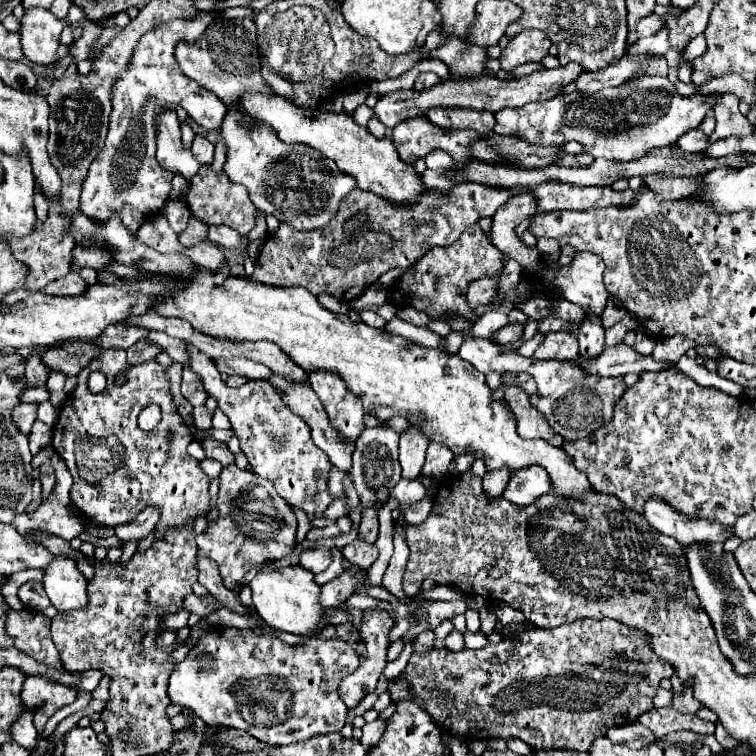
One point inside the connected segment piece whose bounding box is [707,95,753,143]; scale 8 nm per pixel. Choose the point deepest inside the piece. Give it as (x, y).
(730, 122)

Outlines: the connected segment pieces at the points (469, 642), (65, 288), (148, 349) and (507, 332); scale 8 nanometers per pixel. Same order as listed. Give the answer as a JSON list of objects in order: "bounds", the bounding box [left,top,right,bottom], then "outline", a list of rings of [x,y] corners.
[{"bounds":[465,631,489,649],"outline":[[[465,631],[465,645],[467,649],[479,649],[479,647],[485,647],[489,641],[487,641],[487,635],[483,631],[477,631],[477,633],[471,633],[471,631]]]},{"bounds":[45,271,89,295],"outline":[[[71,271],[63,279],[49,283],[45,287],[45,293],[49,293],[49,295],[81,295],[83,291],[87,291],[87,287],[89,287],[87,281],[77,271]]]},{"bounds":[127,339,159,363],"outline":[[[141,339],[137,345],[127,349],[127,361],[129,363],[141,363],[141,361],[149,361],[159,353],[159,347],[153,347],[147,343],[147,339]]]},{"bounds":[493,323,525,345],"outline":[[[507,323],[505,327],[501,327],[501,329],[497,329],[497,331],[493,333],[493,339],[495,339],[497,343],[501,343],[501,345],[517,343],[517,341],[523,339],[523,331],[525,331],[525,327],[523,327],[521,323]]]}]

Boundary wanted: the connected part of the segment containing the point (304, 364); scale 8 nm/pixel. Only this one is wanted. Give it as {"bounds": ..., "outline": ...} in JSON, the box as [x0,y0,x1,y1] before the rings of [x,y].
{"bounds":[67,209,593,499],"outline":[[[77,209],[71,215],[71,227],[67,231],[77,239],[77,245],[99,243],[99,247],[107,247],[117,263],[135,267],[137,275],[147,275],[145,271],[163,271],[163,275],[187,275],[187,271],[195,271],[195,283],[187,291],[179,291],[179,295],[171,295],[167,303],[155,307],[159,315],[187,319],[197,331],[219,339],[273,341],[303,371],[323,369],[337,373],[347,389],[377,419],[385,421],[399,415],[411,421],[423,415],[427,419],[423,435],[447,445],[455,457],[463,453],[473,453],[475,459],[481,457],[487,471],[507,467],[513,473],[523,467],[541,465],[549,473],[555,495],[581,499],[593,491],[587,475],[571,463],[563,447],[553,447],[545,439],[519,437],[517,417],[511,405],[505,399],[489,397],[493,389],[487,385],[485,375],[475,371],[465,359],[459,359],[459,355],[447,355],[441,349],[411,343],[401,335],[369,327],[363,321],[355,323],[347,315],[325,309],[305,287],[267,287],[241,275],[229,275],[227,283],[215,285],[215,271],[193,263],[183,253],[159,253],[141,243],[137,235],[123,227],[119,215],[111,215],[107,223],[95,223]]]}

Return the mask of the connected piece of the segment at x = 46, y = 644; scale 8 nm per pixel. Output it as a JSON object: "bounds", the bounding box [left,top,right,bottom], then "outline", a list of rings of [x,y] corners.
{"bounds":[7,609,59,667],"outline":[[[23,609],[21,613],[15,613],[15,611],[9,611],[7,613],[7,633],[11,637],[15,637],[15,647],[23,653],[27,653],[29,657],[41,661],[41,663],[47,663],[51,667],[59,667],[59,659],[55,657],[55,645],[49,637],[49,625],[51,625],[51,619],[43,617],[39,611],[31,611],[31,609]]]}

